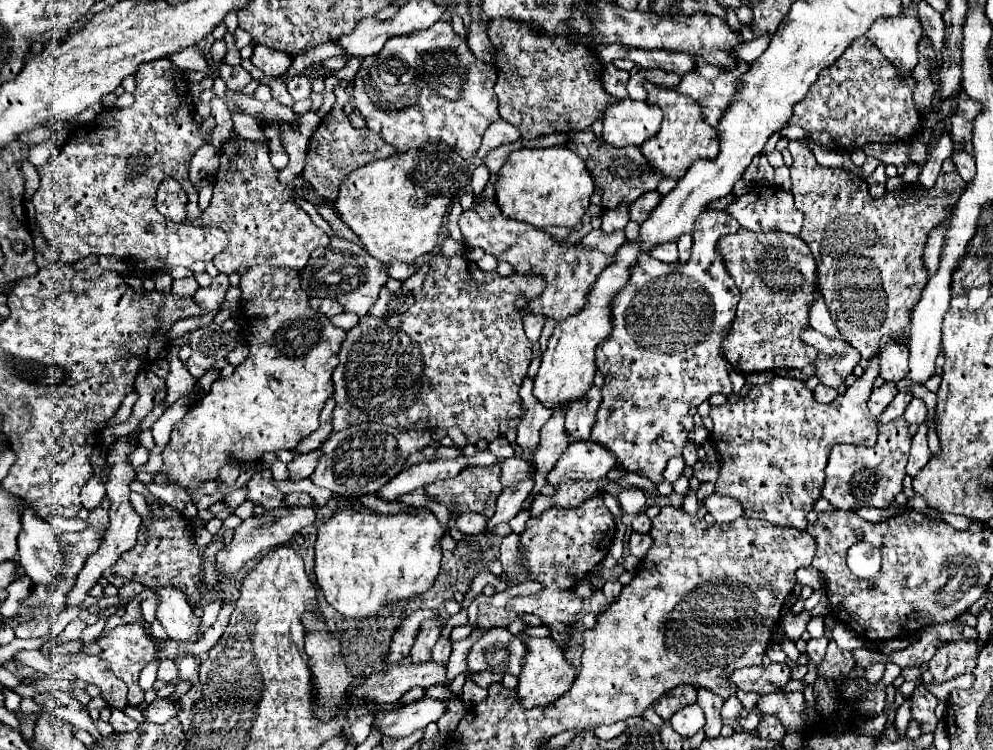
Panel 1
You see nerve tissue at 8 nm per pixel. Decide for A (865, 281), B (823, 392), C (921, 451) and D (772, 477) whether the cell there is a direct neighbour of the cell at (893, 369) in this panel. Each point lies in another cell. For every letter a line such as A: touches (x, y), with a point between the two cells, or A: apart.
A: touches (897, 344)
B: apart
C: apart
D: touches (877, 364)

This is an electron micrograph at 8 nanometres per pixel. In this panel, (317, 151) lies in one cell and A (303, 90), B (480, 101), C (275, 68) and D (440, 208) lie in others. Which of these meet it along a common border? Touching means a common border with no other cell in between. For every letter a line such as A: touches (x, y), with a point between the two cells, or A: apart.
A: apart
B: touches (382, 138)
C: apart
D: touches (359, 167)

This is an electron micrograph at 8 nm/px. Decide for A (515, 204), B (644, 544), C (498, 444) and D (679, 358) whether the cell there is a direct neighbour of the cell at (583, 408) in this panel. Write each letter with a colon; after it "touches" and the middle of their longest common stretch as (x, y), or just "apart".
A: apart
B: apart
C: apart
D: touches (597, 413)

